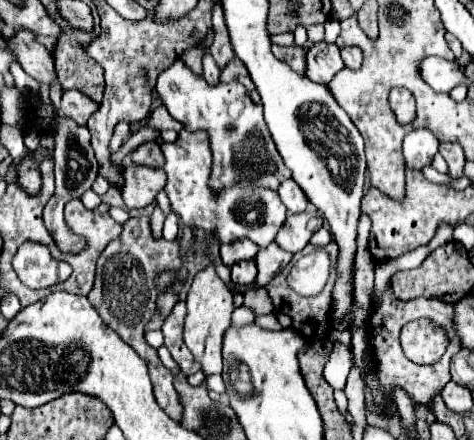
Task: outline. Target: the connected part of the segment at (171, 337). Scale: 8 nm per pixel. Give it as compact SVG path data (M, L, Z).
M179 300L175 304L175 308L171 310L171 314L167 316L165 324L163 324L163 336L165 336L165 346L169 348L173 358L179 362L181 372L185 376L191 376L191 374L199 372L201 368L197 366L197 362L193 362L193 356L189 354L189 348L183 342L183 320L185 320L185 314L187 314L185 302Z

